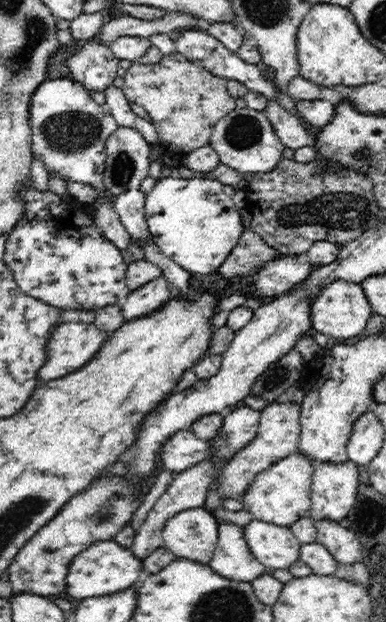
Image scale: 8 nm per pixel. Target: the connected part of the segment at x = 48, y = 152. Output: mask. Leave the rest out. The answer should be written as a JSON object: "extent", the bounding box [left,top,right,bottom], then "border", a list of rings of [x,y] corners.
{"extent":[30,79,118,195],"border":[[[48,79],[33,93],[30,102],[30,119],[32,135],[32,157],[38,156],[47,172],[57,173],[65,181],[78,181],[91,185],[99,195],[106,192],[103,184],[103,173],[107,160],[106,143],[110,135],[118,129],[117,121],[111,116],[107,106],[97,103],[92,93],[80,83],[71,79]]]}

